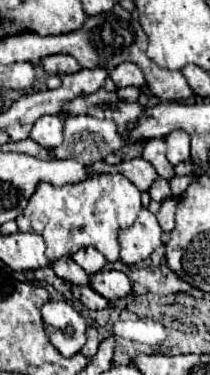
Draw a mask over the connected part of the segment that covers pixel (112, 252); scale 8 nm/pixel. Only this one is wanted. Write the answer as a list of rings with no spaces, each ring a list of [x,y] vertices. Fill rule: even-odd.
[[[96,174],[76,184],[52,186],[40,182],[28,200],[28,206],[16,218],[20,232],[40,234],[46,242],[46,258],[52,264],[58,258],[72,256],[84,246],[96,246],[108,262],[118,260],[116,234],[120,226],[136,220],[140,212],[140,190],[122,174]]]

